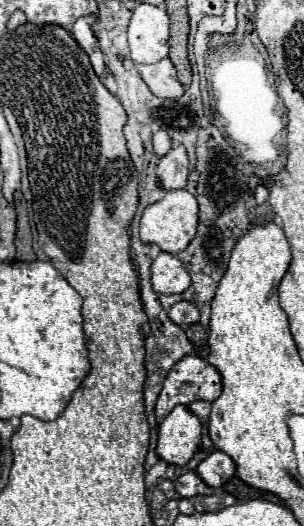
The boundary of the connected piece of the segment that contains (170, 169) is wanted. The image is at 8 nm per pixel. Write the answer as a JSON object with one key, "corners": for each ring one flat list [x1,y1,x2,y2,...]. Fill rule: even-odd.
{"corners":[[175,143,173,149,159,159,157,163,157,179,161,183,163,191,171,191,171,189,183,189,187,183,187,175,189,175,189,161,187,161,187,153,185,147,181,143]]}

